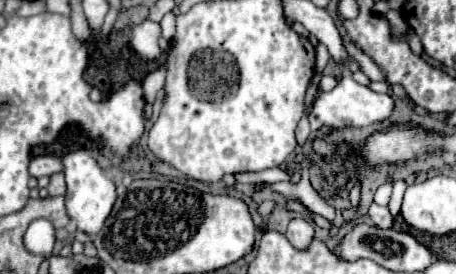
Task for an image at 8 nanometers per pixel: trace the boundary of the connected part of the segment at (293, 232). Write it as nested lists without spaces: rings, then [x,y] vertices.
[[[295,218],[289,222],[285,236],[297,250],[305,250],[305,248],[309,248],[309,244],[313,240],[313,226],[311,226],[311,222],[307,222],[303,218]]]

